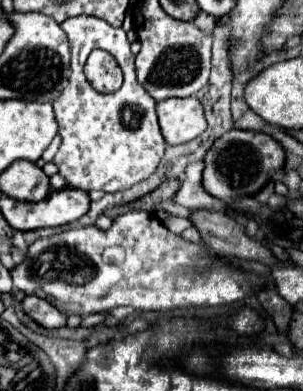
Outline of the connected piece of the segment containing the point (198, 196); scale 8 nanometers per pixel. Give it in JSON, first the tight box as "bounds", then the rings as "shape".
{"bounds":[171,161,229,215],"shape":[[[195,161],[185,169],[185,181],[181,183],[177,195],[171,199],[175,205],[183,205],[191,211],[195,209],[209,209],[209,211],[219,211],[223,215],[229,215],[225,211],[225,203],[209,195],[203,185],[201,185],[201,173],[203,173],[203,161]]]}

